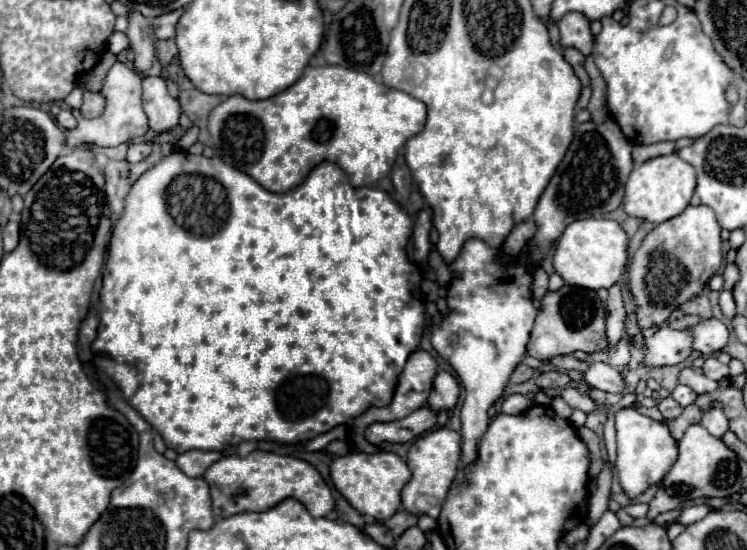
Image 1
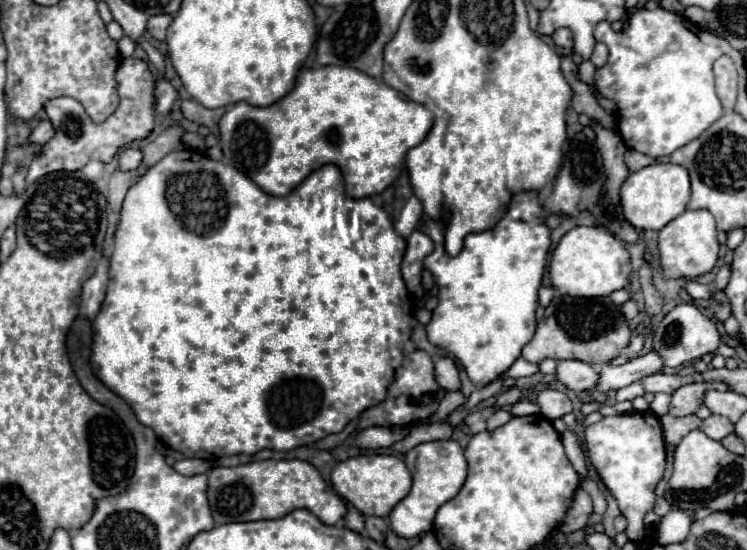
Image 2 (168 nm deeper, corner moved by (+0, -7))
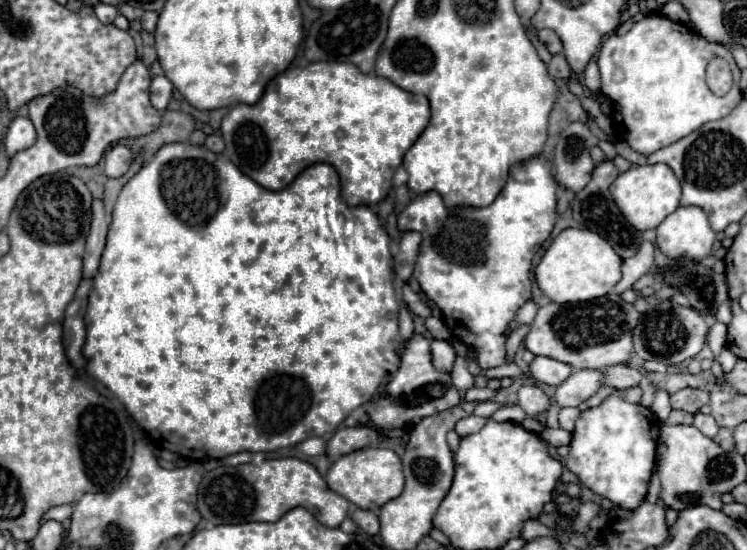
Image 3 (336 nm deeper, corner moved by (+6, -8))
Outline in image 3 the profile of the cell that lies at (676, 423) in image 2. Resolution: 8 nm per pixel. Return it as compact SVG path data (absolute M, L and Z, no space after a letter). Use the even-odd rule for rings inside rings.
M672 409L670 417L666 419L670 425L690 425L692 423L692 415L686 413L686 411L678 411L678 409Z

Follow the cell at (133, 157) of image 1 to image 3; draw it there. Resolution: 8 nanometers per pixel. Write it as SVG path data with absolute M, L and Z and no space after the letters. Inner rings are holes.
M114 145L108 153L106 153L106 175L108 177L120 177L128 171L132 163L132 151L124 145Z

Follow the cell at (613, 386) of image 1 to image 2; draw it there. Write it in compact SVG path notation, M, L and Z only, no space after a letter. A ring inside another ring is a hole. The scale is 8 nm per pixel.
M560 360L556 368L556 378L574 392L592 390L594 382L598 382L598 370L580 360Z

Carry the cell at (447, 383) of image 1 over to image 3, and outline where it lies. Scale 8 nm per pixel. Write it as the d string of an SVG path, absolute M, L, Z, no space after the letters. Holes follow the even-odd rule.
M432 339L432 361L434 361L436 369L450 371L454 365L454 359L456 359L456 353L448 341Z

